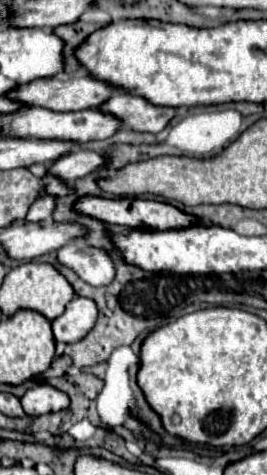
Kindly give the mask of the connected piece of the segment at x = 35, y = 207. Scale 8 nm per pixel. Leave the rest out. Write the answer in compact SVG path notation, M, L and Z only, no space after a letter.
M45 194L45 196L37 198L37 200L31 204L31 208L29 208L27 216L25 216L25 222L41 222L41 220L51 218L53 208L55 208L55 198L49 196L49 194Z

